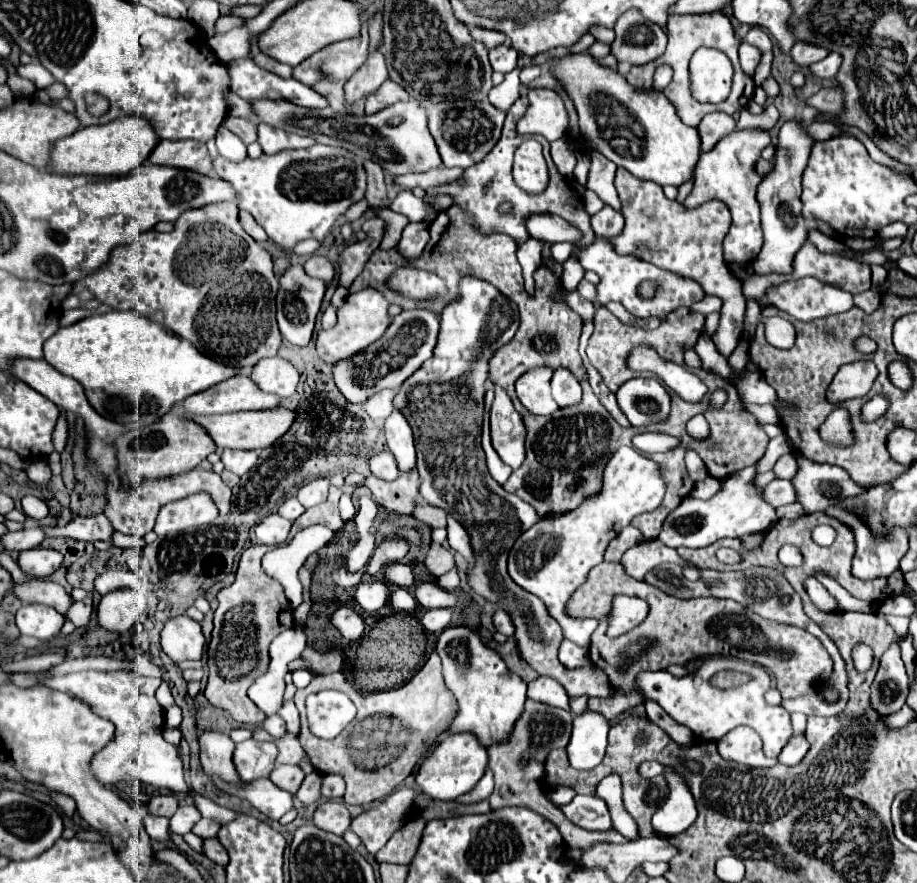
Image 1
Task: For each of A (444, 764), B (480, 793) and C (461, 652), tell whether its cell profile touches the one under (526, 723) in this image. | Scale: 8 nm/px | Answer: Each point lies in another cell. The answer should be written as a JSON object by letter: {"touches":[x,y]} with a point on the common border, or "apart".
{"A":{"touches":[488,757]},"B":{"touches":[492,777]},"C":{"touches":[512,727]}}

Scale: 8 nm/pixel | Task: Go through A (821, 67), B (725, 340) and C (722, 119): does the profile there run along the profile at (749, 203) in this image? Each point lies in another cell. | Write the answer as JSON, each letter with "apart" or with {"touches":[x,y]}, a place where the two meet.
{"A":"apart","B":{"touches":[729,226]},"C":{"touches":[719,140]}}

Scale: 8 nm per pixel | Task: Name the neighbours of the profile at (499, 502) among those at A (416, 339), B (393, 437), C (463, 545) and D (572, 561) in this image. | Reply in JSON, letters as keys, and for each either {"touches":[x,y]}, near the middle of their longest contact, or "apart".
{"A":{"touches":[426,359]},"B":{"touches":[412,433]},"C":{"touches":[469,535]},"D":{"touches":[528,591]}}

